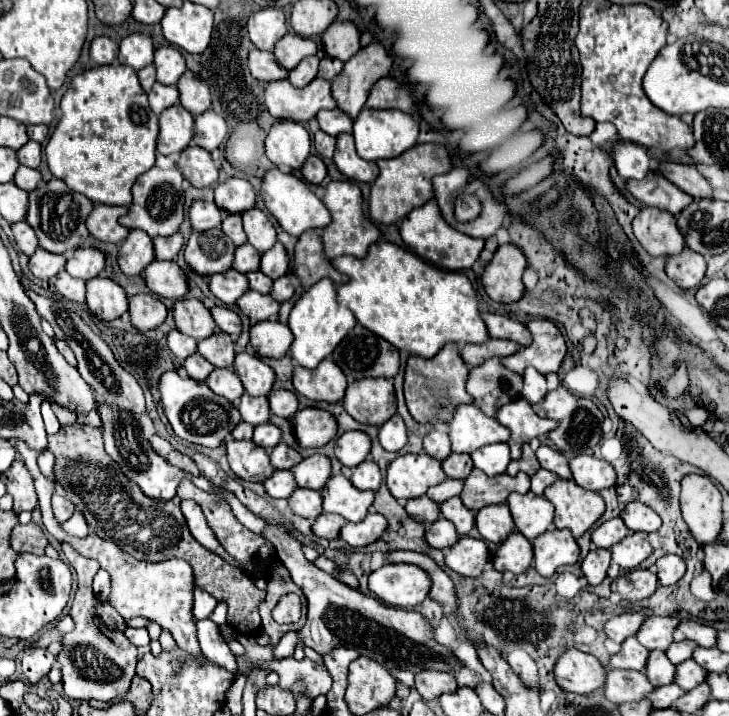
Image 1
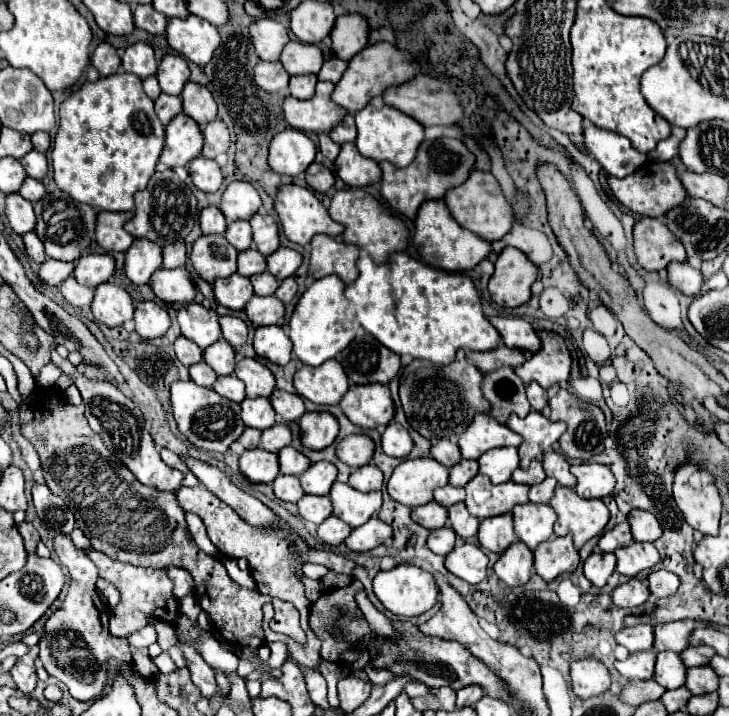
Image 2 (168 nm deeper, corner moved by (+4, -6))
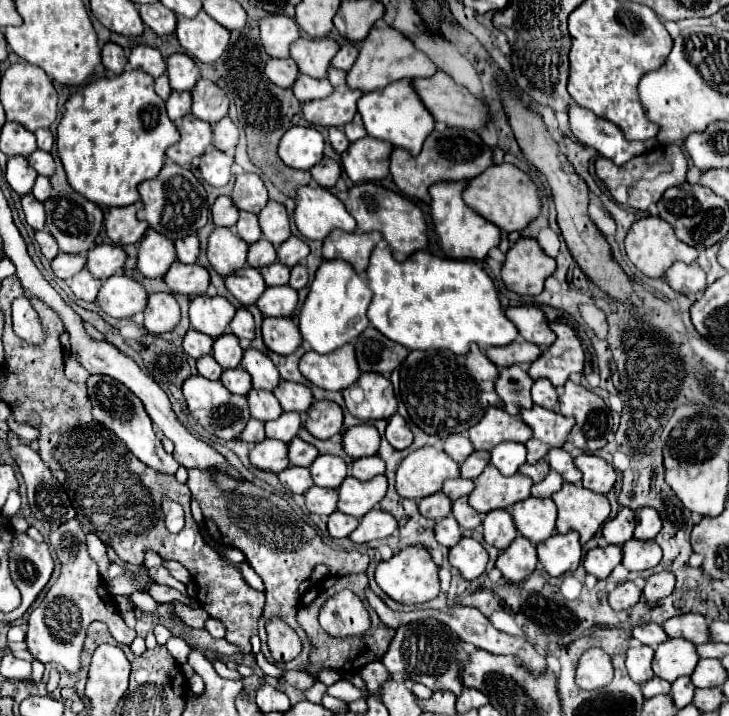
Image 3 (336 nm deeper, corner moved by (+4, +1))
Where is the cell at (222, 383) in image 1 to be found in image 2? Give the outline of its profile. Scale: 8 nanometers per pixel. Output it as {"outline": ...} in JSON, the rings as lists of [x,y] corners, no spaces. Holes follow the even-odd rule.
{"outline":[[[235,374],[219,376],[217,382],[213,384],[213,390],[217,394],[221,394],[223,398],[233,400],[233,402],[243,402],[245,400],[245,386],[243,386],[243,382]]]}

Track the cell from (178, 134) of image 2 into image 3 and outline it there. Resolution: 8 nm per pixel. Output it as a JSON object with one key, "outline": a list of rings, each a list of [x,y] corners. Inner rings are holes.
{"outline":[[[183,117],[177,123],[181,139],[167,149],[167,157],[177,165],[189,165],[195,157],[201,157],[211,145],[211,125],[193,117]]]}

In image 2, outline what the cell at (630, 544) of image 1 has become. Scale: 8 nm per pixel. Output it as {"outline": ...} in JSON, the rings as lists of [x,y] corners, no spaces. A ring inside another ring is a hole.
{"outline":[[[633,542],[625,548],[619,548],[615,552],[617,556],[617,572],[625,574],[629,578],[637,576],[643,570],[653,568],[659,562],[659,552],[649,542]]]}

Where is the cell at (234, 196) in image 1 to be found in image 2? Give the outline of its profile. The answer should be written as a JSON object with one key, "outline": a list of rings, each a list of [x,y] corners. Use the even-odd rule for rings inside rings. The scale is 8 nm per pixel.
{"outline":[[[231,182],[223,192],[221,212],[227,222],[233,220],[249,220],[261,208],[261,198],[253,184],[249,182]]]}

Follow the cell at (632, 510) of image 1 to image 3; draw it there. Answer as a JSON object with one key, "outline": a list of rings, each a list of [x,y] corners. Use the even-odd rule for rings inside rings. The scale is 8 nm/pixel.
{"outline":[[[641,507],[635,511],[635,539],[653,539],[661,531],[661,517],[653,507]]]}

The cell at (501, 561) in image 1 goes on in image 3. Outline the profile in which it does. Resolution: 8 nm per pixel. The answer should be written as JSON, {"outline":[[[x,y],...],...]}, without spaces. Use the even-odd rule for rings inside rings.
{"outline":[[[517,535],[513,543],[499,555],[495,565],[505,579],[509,579],[511,583],[521,583],[535,571],[537,565],[535,545],[529,543],[523,535]]]}

